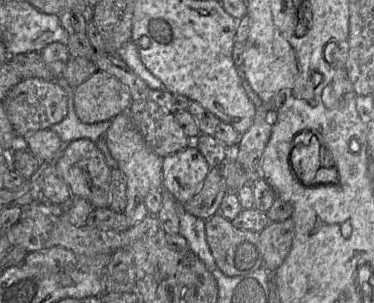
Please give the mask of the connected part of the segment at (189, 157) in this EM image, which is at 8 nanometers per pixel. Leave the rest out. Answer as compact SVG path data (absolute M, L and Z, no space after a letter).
M195 143L164 157L162 184L180 203L190 201L203 185L212 167Z

